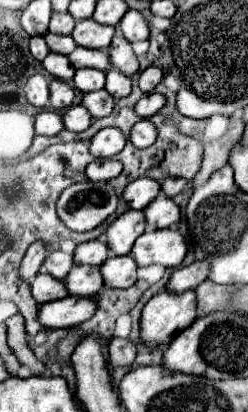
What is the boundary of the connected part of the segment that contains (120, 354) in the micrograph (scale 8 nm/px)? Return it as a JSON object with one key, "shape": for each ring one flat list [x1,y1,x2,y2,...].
{"shape":[[111,338,109,340,109,362,111,366,129,366,135,362,137,346,129,338]]}

